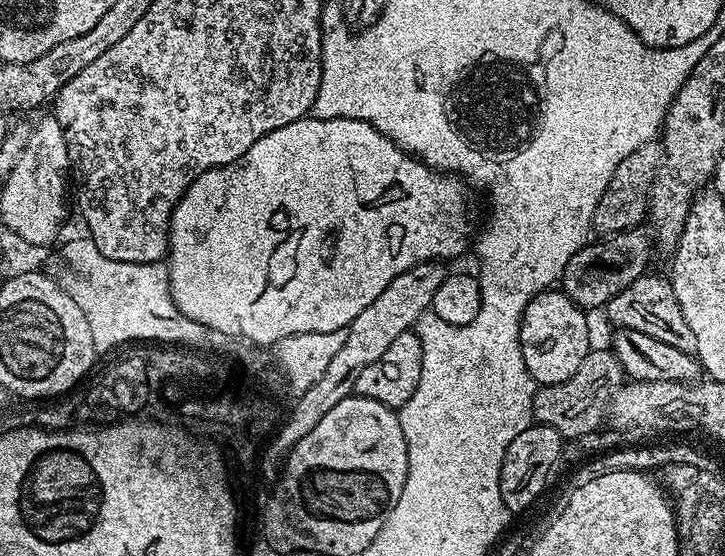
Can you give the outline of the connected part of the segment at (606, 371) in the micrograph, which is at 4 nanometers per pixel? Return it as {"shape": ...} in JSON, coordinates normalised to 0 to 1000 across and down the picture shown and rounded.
{"shape":[[[818,624],[808,637],[808,644],[803,644],[803,658],[797,658],[797,665],[792,665],[792,673],[786,673],[781,687],[741,696],[734,718],[738,761],[770,773],[770,781],[779,793],[811,784],[828,761],[834,761],[839,725],[862,683],[861,662],[848,637],[837,624]]]}

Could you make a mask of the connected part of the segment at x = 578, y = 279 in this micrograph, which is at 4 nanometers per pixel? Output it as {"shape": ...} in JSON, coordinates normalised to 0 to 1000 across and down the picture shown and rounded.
{"shape":[[[870,410],[866,417],[852,417],[848,424],[833,430],[818,430],[803,450],[797,450],[786,471],[781,471],[775,523],[800,554],[832,556],[854,525],[863,522],[863,514],[895,487],[899,446],[902,448],[902,439],[895,419],[892,424],[883,410]]]}

